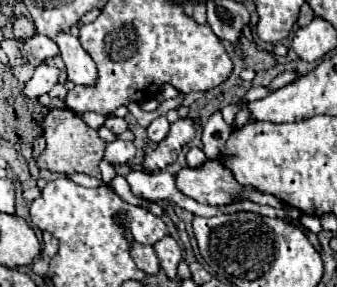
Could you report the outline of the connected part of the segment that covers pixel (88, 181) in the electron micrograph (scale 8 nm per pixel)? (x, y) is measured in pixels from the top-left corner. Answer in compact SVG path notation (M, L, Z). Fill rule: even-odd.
M71 173L71 175L67 175L73 183L77 183L77 185L81 185L81 187L99 187L99 185L103 185L99 179L95 179L95 177L89 177L89 175L85 175L85 173Z

